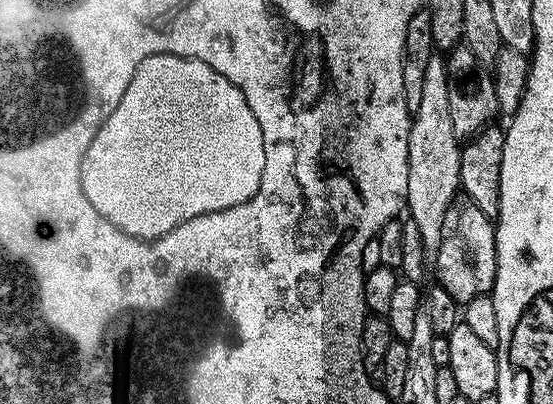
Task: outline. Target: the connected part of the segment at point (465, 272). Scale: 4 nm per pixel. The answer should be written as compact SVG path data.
M468 200L450 206L444 216L442 239L436 255L438 261L436 282L459 304L471 302L476 296L490 294L493 291L498 255L494 227L492 219Z

